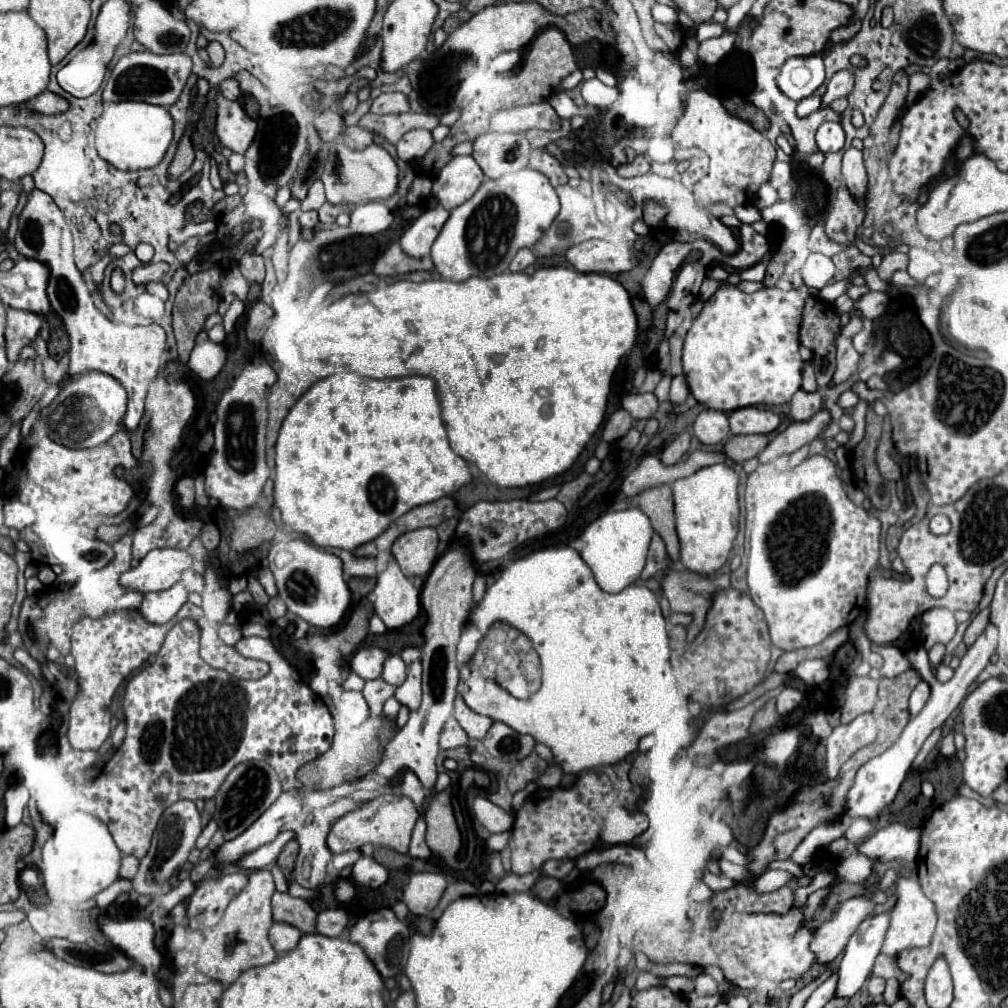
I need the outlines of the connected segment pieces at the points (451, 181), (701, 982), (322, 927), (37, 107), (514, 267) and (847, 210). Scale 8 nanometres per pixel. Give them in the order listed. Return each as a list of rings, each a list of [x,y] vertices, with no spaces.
[[[453,156],[453,160],[437,174],[433,196],[447,208],[455,208],[475,194],[483,182],[483,170],[473,156]]]
[[[701,974],[695,978],[695,992],[699,996],[715,996],[719,992],[719,984],[709,974]]]
[[[340,908],[322,910],[317,916],[317,934],[341,936],[347,926],[347,912]]]
[[[41,92],[39,96],[35,96],[33,100],[25,102],[25,108],[33,114],[45,114],[45,116],[55,116],[55,114],[63,114],[65,110],[69,110],[69,102],[65,98],[61,98],[55,92]]]
[[[523,248],[523,250],[519,250],[517,254],[515,254],[515,258],[511,260],[511,264],[509,264],[509,270],[511,272],[523,272],[527,266],[531,266],[535,262],[535,256],[533,256],[533,252],[529,250],[529,248]]]
[[[841,188],[837,194],[837,202],[825,222],[825,234],[833,242],[849,246],[857,238],[857,230],[861,228],[863,218],[865,218],[863,206]]]

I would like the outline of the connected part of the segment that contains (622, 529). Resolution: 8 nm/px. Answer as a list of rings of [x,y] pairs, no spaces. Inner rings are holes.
[[[639,508],[607,512],[599,516],[595,522],[591,522],[581,534],[585,548],[579,554],[585,560],[585,564],[591,568],[599,588],[615,594],[639,578],[645,566],[651,536],[653,536],[653,528],[649,524],[649,518]]]

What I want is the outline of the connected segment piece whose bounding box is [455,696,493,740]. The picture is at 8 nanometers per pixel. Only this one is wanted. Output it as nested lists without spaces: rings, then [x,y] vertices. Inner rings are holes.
[[[461,696],[455,698],[455,716],[459,720],[459,724],[463,726],[463,730],[469,734],[471,740],[483,740],[489,726],[493,724],[493,720],[489,716],[481,716],[477,712],[473,712],[465,700]]]

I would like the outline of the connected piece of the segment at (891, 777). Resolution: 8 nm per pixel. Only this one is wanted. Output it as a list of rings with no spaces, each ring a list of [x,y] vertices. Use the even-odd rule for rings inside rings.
[[[989,622],[987,628],[983,630],[983,634],[975,640],[975,644],[973,644],[973,646],[967,650],[967,654],[961,658],[961,664],[959,664],[959,668],[955,670],[955,676],[953,676],[949,682],[945,682],[945,684],[937,682],[937,678],[935,678],[931,672],[927,674],[927,650],[925,650],[925,648],[915,648],[915,650],[907,652],[911,666],[917,668],[917,670],[921,672],[923,680],[929,680],[929,684],[931,684],[931,698],[927,700],[925,708],[923,708],[915,718],[909,720],[909,724],[905,726],[903,734],[899,736],[899,740],[897,740],[891,748],[887,748],[883,754],[871,758],[869,762],[865,762],[865,764],[857,770],[855,782],[853,782],[851,790],[847,792],[847,804],[845,804],[845,812],[847,812],[851,818],[867,818],[869,822],[875,822],[877,816],[895,800],[895,796],[897,796],[897,792],[899,792],[903,780],[907,778],[907,774],[909,774],[909,770],[911,770],[911,762],[915,760],[915,756],[917,756],[917,752],[921,750],[921,746],[923,746],[923,742],[927,740],[927,736],[929,736],[935,728],[941,728],[943,722],[959,708],[961,700],[965,698],[965,694],[967,694],[969,688],[973,686],[975,678],[977,678],[977,676],[981,674],[981,670],[989,664],[989,660],[991,660],[995,648],[997,648],[997,636],[999,636],[997,626]]]

